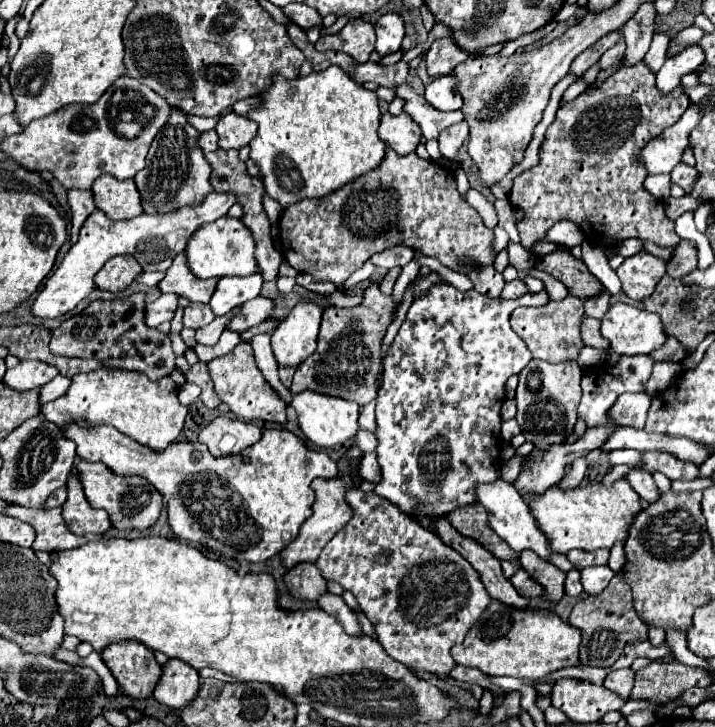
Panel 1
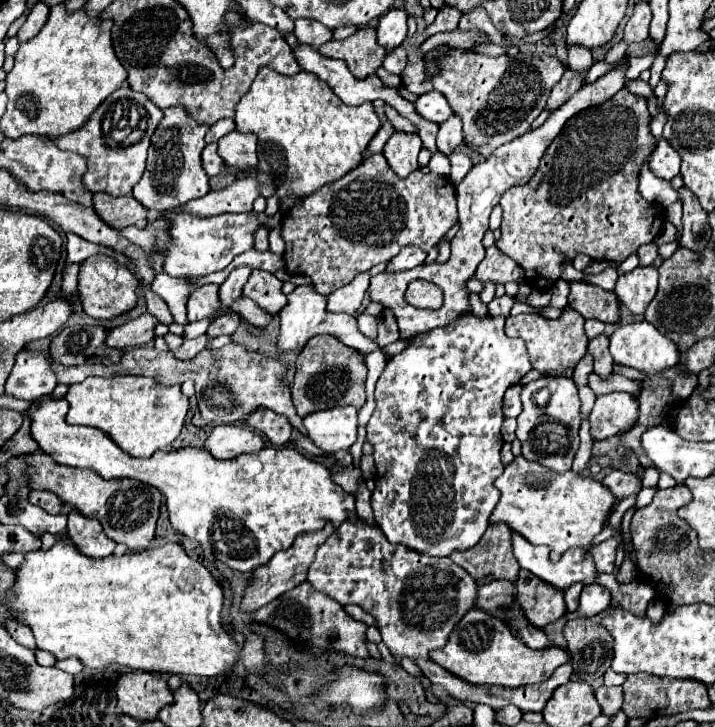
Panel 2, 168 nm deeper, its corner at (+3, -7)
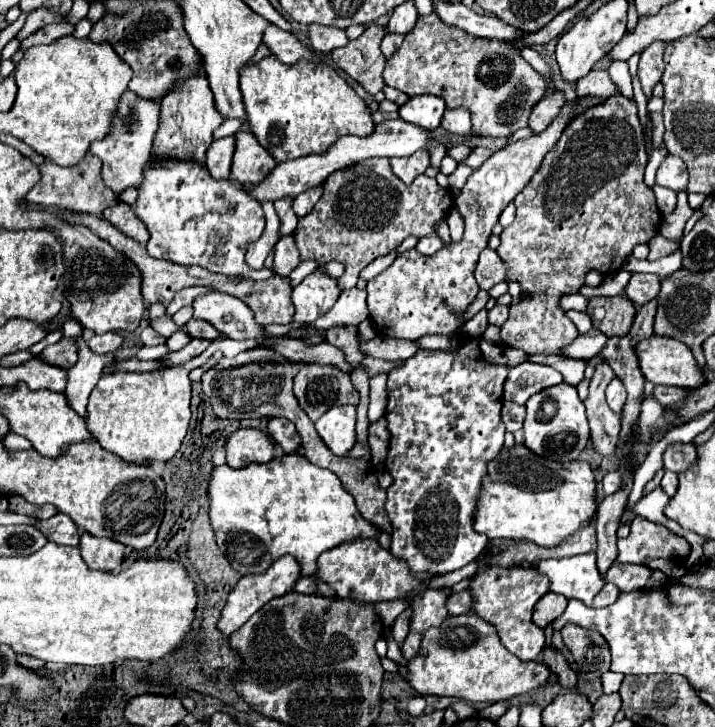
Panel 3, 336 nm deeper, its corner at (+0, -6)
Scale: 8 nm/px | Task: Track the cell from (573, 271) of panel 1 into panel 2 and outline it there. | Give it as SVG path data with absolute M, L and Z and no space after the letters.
M570 281L568 305L574 307L584 319L600 319L604 323L618 321L618 299L612 291L586 281Z

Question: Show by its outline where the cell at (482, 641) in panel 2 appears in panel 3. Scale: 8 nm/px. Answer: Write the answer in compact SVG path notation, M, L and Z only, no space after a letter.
M473 614L449 616L439 628L429 628L423 634L419 656L407 662L407 682L421 696L433 694L485 704L509 700L547 682L551 672L545 664L523 662L499 642L495 628L485 620L479 620Z

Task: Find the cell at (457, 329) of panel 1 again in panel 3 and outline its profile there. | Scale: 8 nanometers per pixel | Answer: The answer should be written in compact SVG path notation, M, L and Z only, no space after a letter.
M463 338L461 348L451 352L419 350L413 358L405 360L401 368L389 374L385 418L389 422L391 442L385 470L393 476L393 484L387 490L385 508L393 522L391 554L405 560L411 574L419 580L467 566L471 560L479 558L489 544L487 536L473 530L473 512L481 490L481 478L487 474L487 460L493 460L503 446L503 382L509 368L523 360L527 360L523 350L491 344L483 338Z

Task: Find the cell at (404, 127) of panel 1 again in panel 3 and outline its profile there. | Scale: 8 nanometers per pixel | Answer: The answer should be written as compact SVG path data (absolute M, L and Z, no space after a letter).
M419 150L407 158L391 158L391 166L399 180L411 184L419 174L423 174L429 168L429 152Z

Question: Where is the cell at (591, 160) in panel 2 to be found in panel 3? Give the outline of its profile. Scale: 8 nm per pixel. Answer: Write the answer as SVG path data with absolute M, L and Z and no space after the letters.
M611 96L567 124L557 144L547 152L541 168L523 192L517 194L517 216L513 224L501 232L497 252L507 264L505 282L517 282L521 286L521 298L517 304L509 306L509 318L501 328L501 338L507 346L527 354L557 354L559 348L571 344L579 336L577 328L559 306L559 298L579 292L579 288L585 286L585 274L591 270L599 274L619 270L631 256L633 246L649 242L657 234L661 214L653 190L643 182L645 166L647 152L635 102L623 96Z

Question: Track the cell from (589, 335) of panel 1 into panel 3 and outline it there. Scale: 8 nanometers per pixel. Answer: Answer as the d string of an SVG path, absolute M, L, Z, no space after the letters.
M603 362L597 366L595 376L591 378L589 396L585 402L587 420L591 426L591 444L601 456L613 456L619 442L621 416L611 412L605 402L605 388L615 378L615 372Z

